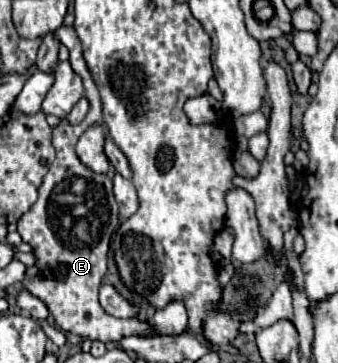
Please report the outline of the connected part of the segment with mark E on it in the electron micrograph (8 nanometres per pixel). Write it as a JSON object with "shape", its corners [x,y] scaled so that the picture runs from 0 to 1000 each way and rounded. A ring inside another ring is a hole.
{"shape":[[[180,72],[175,83],[163,83],[163,99],[180,121],[204,132],[204,171],[216,193],[246,215],[251,270],[269,281],[269,298],[240,342],[204,347],[186,331],[169,353],[157,353],[157,402],[169,413],[163,446],[151,452],[115,518],[109,562],[50,617],[68,667],[92,672],[109,705],[109,727],[98,738],[80,738],[74,793],[139,837],[169,898],[186,915],[299,942],[352,942],[376,926],[470,926],[470,909],[447,887],[411,876],[358,882],[322,871],[293,837],[299,766],[317,749],[322,667],[340,634],[352,628],[352,590],[328,490],[317,479],[287,479],[251,452],[240,452],[222,419],[222,397],[240,380],[240,369],[263,353],[263,342],[287,342],[305,331],[299,275],[269,198],[246,165],[240,121],[216,72]]]}

